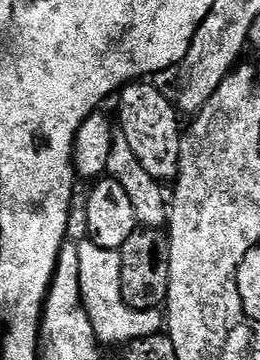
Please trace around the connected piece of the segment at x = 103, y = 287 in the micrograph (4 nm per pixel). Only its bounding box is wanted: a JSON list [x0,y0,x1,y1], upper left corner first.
[78,240,167,344]

